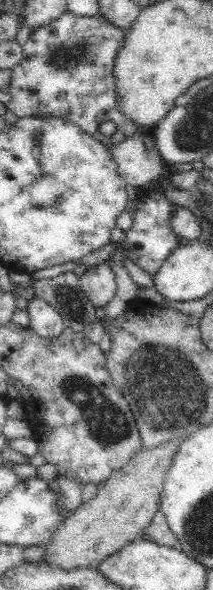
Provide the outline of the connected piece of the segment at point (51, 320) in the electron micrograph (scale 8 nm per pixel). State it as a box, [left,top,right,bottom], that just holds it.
[27,296,66,339]

